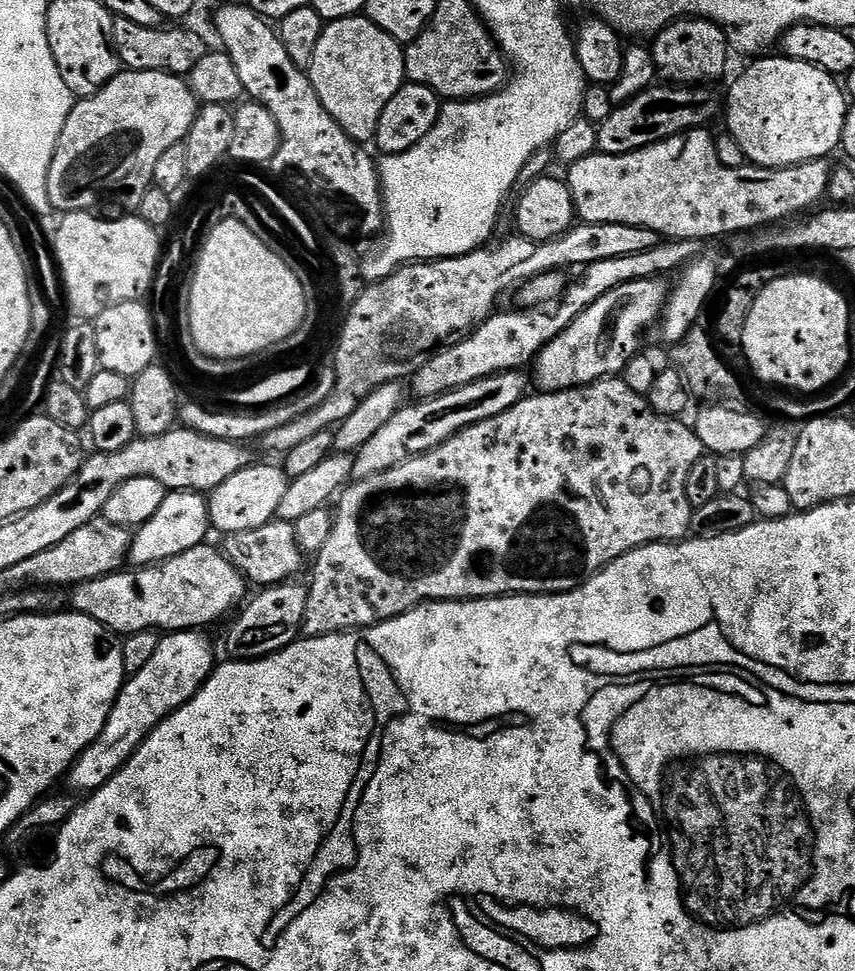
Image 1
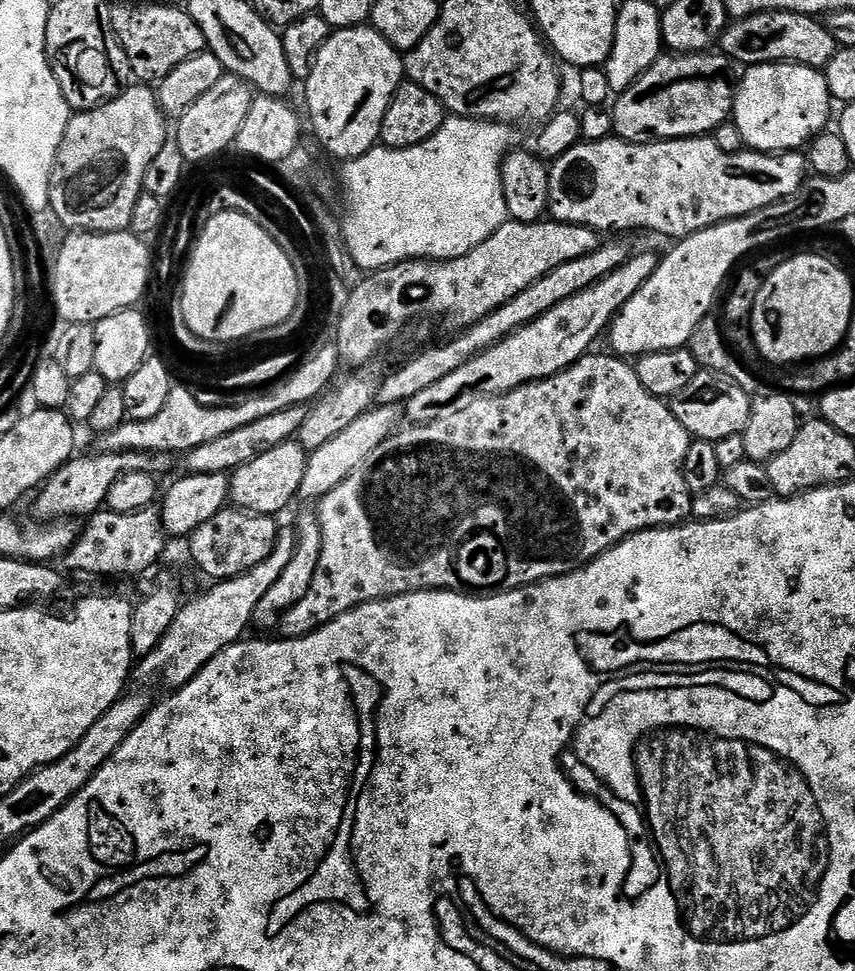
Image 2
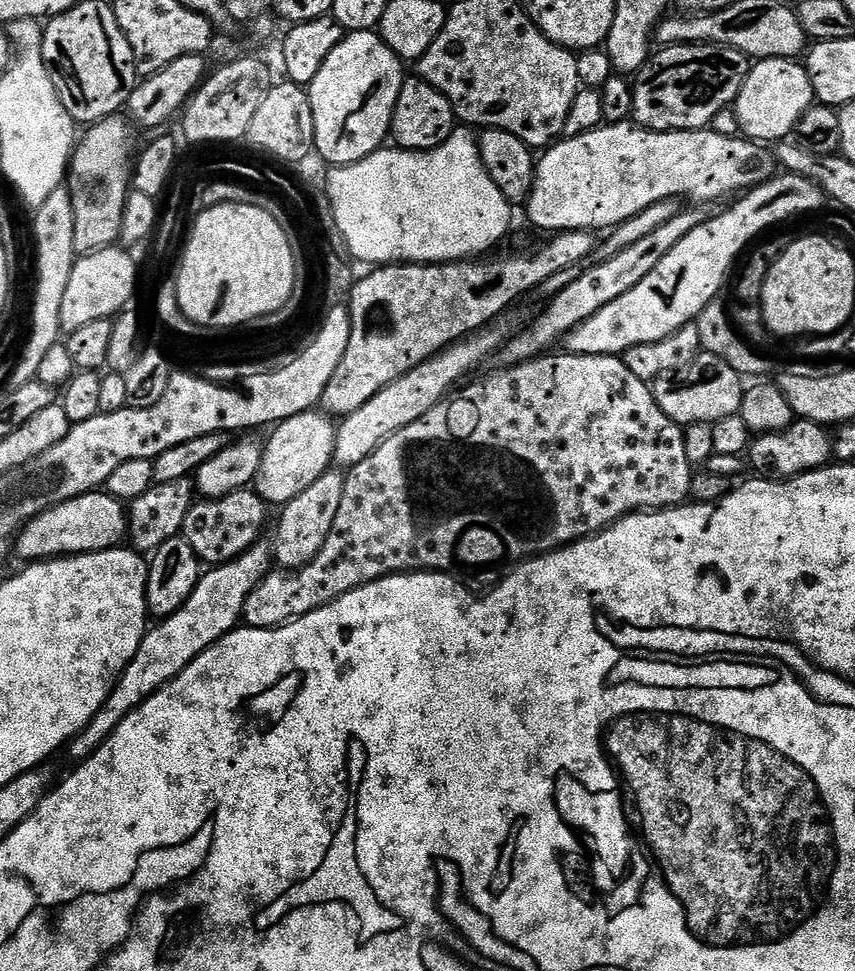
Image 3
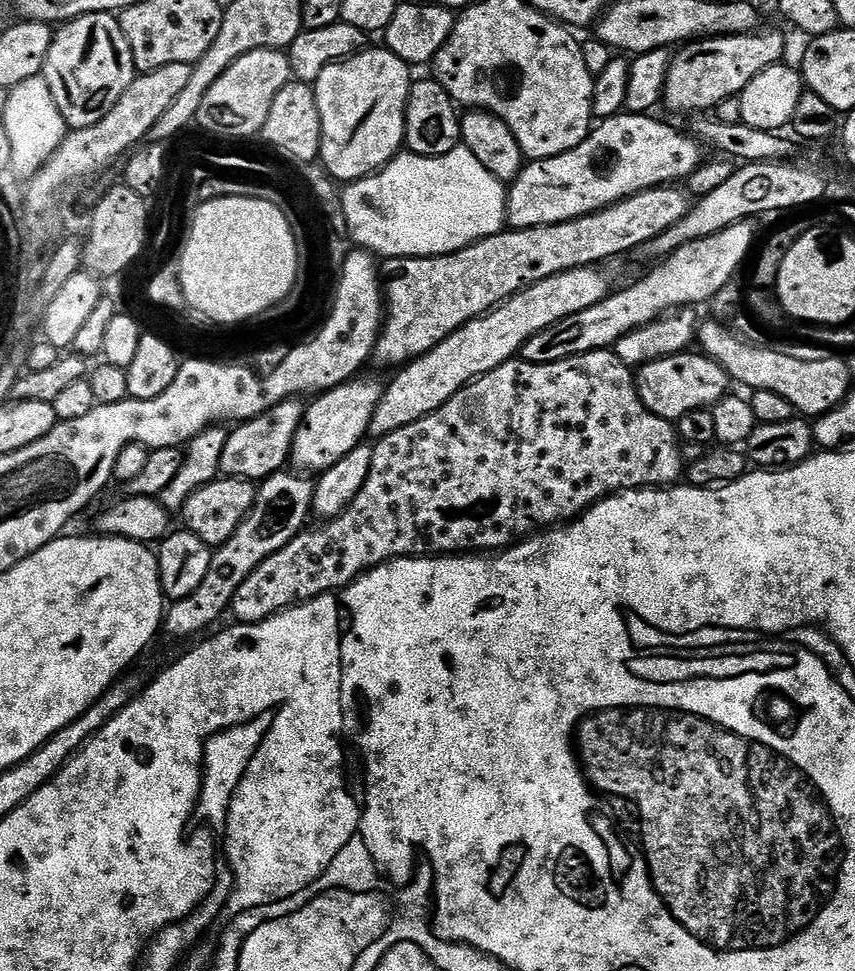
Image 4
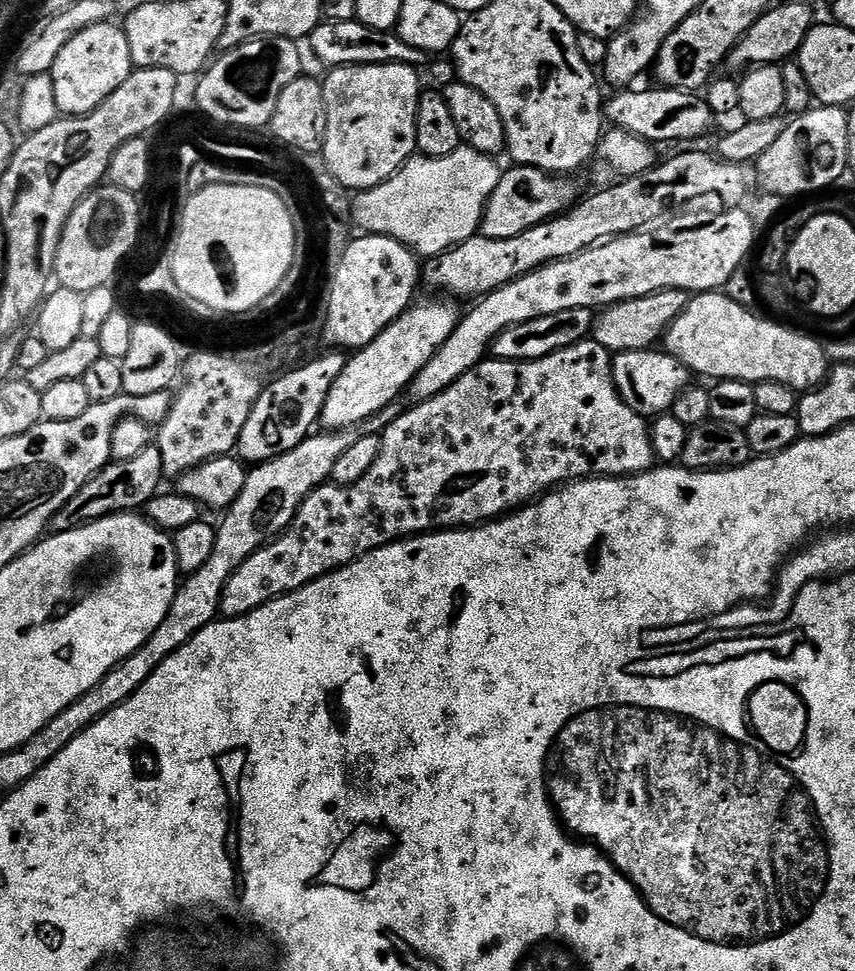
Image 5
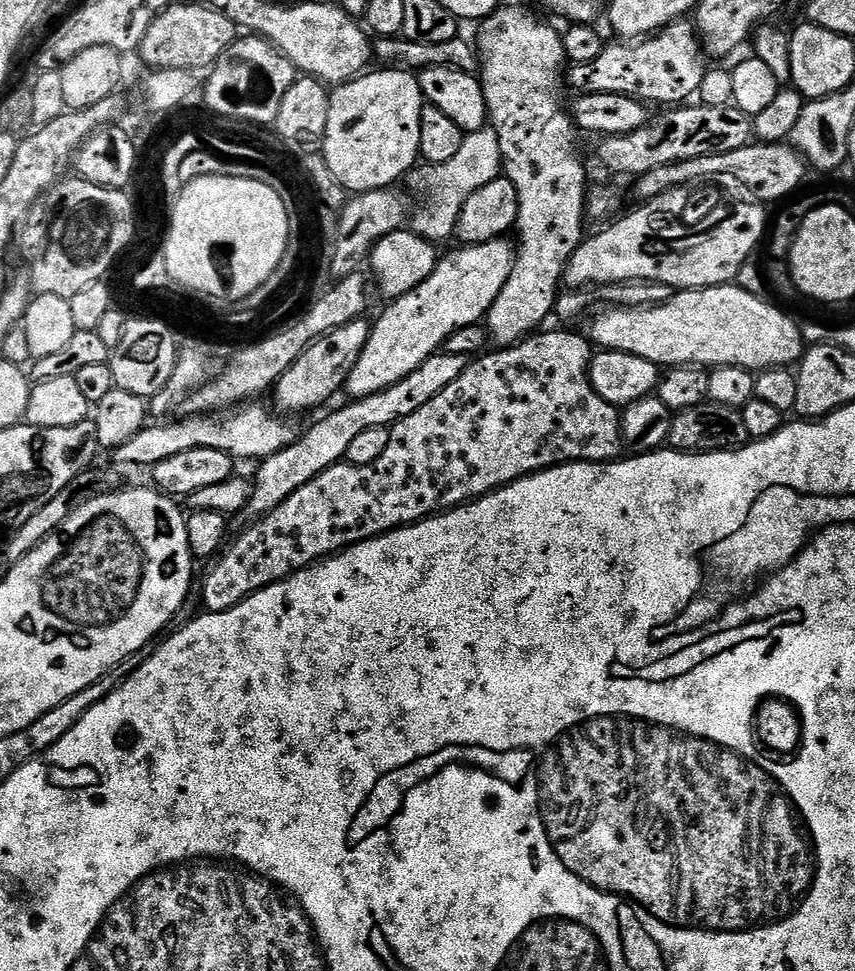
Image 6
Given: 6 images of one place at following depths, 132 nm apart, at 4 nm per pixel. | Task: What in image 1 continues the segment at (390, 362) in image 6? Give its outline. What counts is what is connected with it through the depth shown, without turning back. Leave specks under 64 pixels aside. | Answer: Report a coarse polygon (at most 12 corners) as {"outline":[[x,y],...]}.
{"outline":[[253,462],[207,497],[220,534],[277,519],[290,481]]}

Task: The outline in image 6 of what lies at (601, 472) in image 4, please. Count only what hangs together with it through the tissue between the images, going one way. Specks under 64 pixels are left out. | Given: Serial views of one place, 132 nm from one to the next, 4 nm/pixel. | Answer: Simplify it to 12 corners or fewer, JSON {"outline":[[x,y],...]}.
{"outline":[[593,345],[473,359],[219,553],[209,612],[523,476],[625,447]]}

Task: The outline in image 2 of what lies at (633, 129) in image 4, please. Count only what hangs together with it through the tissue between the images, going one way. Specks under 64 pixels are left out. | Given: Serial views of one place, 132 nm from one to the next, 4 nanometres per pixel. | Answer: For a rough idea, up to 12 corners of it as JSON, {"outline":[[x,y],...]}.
{"outline":[[589,140],[553,220],[683,238],[777,204],[807,155]]}

